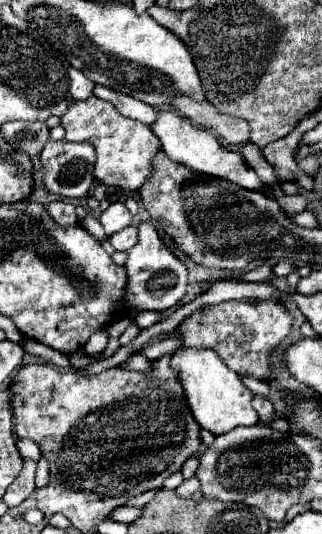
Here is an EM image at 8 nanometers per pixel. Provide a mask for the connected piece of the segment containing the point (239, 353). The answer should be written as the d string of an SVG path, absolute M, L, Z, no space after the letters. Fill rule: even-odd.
M272 296L268 300L232 300L216 306L206 306L202 310L192 312L184 322L176 328L176 336L182 340L182 348L212 348L222 354L224 362L238 372L240 376L252 376L258 380L270 380L272 366L270 354L274 348L282 344L292 332L292 316L284 308L284 304Z

